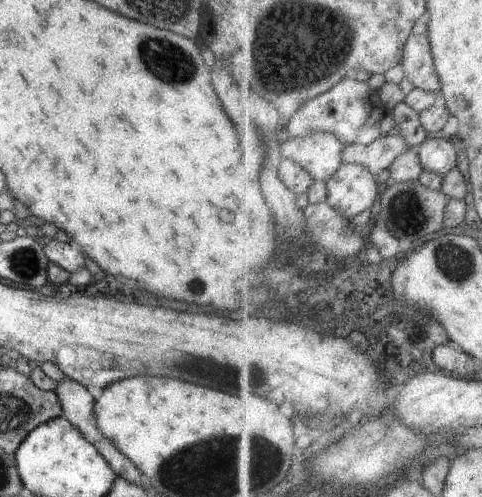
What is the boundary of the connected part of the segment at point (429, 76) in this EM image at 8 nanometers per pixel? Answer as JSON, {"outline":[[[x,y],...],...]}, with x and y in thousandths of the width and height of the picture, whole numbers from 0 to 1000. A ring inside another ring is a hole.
{"outline":[[[855,70],[844,89],[838,143],[863,175],[913,185],[919,181],[917,155],[907,139],[898,85],[890,70]]]}

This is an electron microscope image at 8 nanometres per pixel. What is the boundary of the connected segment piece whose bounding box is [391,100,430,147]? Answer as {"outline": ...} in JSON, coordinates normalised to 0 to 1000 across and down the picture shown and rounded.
{"outline":[[[840,201],[828,205],[811,231],[832,258],[830,272],[838,276],[855,296],[873,296],[888,280],[892,268],[880,254],[873,225],[851,213]]]}

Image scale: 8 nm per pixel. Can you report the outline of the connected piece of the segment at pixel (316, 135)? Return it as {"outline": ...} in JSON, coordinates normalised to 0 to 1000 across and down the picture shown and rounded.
{"outline":[[[647,264],[629,276],[591,274],[587,314],[629,330],[654,362],[685,368],[699,342],[716,326],[716,290],[699,270]]]}

